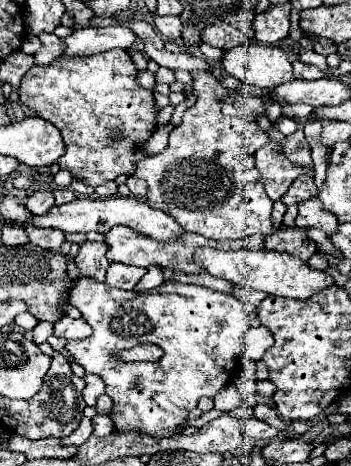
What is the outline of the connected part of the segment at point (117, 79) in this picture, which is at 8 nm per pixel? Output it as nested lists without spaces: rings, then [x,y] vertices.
[[[113,49],[105,53],[97,53],[93,57],[57,57],[49,65],[33,65],[21,79],[19,99],[25,107],[35,111],[45,121],[59,127],[67,151],[57,161],[59,169],[69,171],[75,179],[97,187],[107,181],[113,181],[119,175],[133,175],[135,167],[141,159],[149,157],[141,145],[153,135],[157,127],[159,107],[151,91],[145,91],[137,83],[137,67],[131,61],[131,55],[125,49]]]

